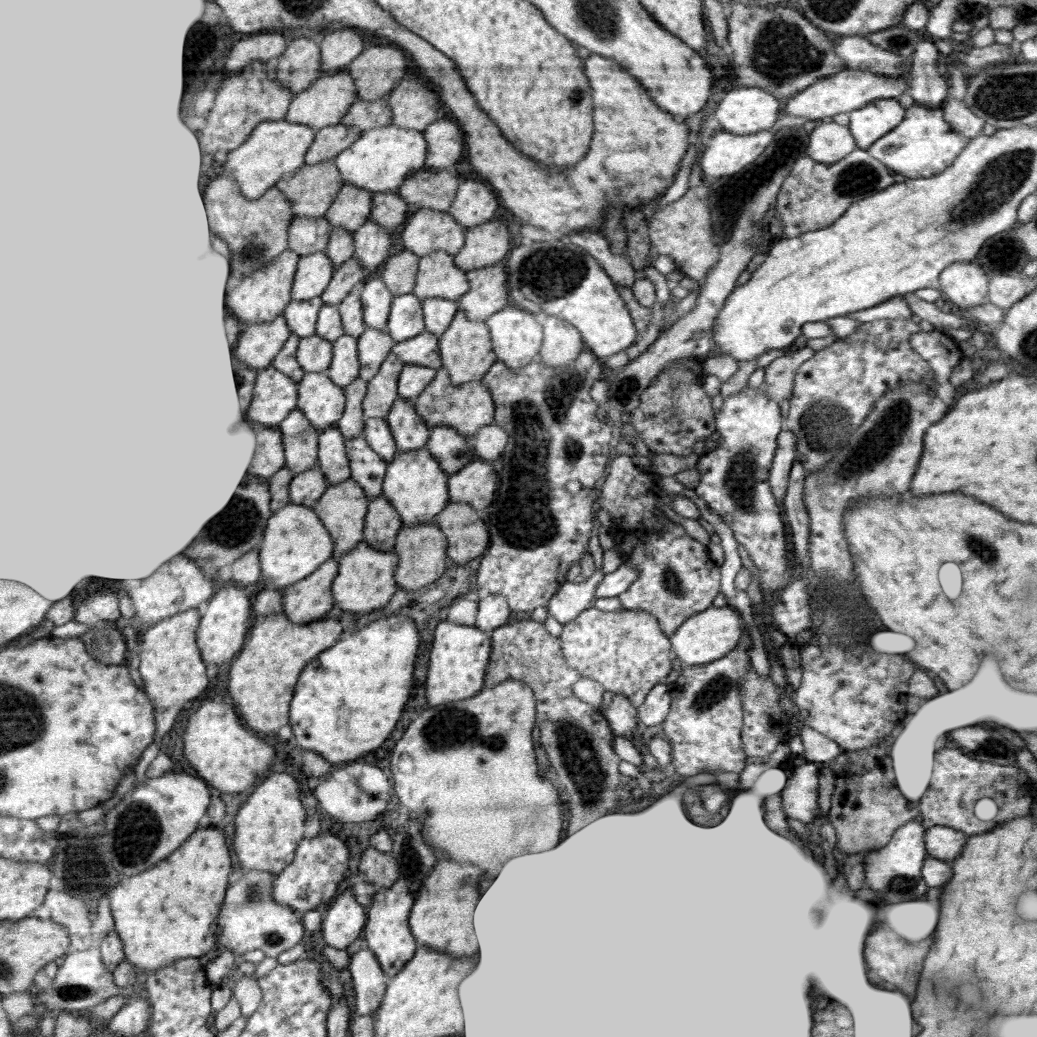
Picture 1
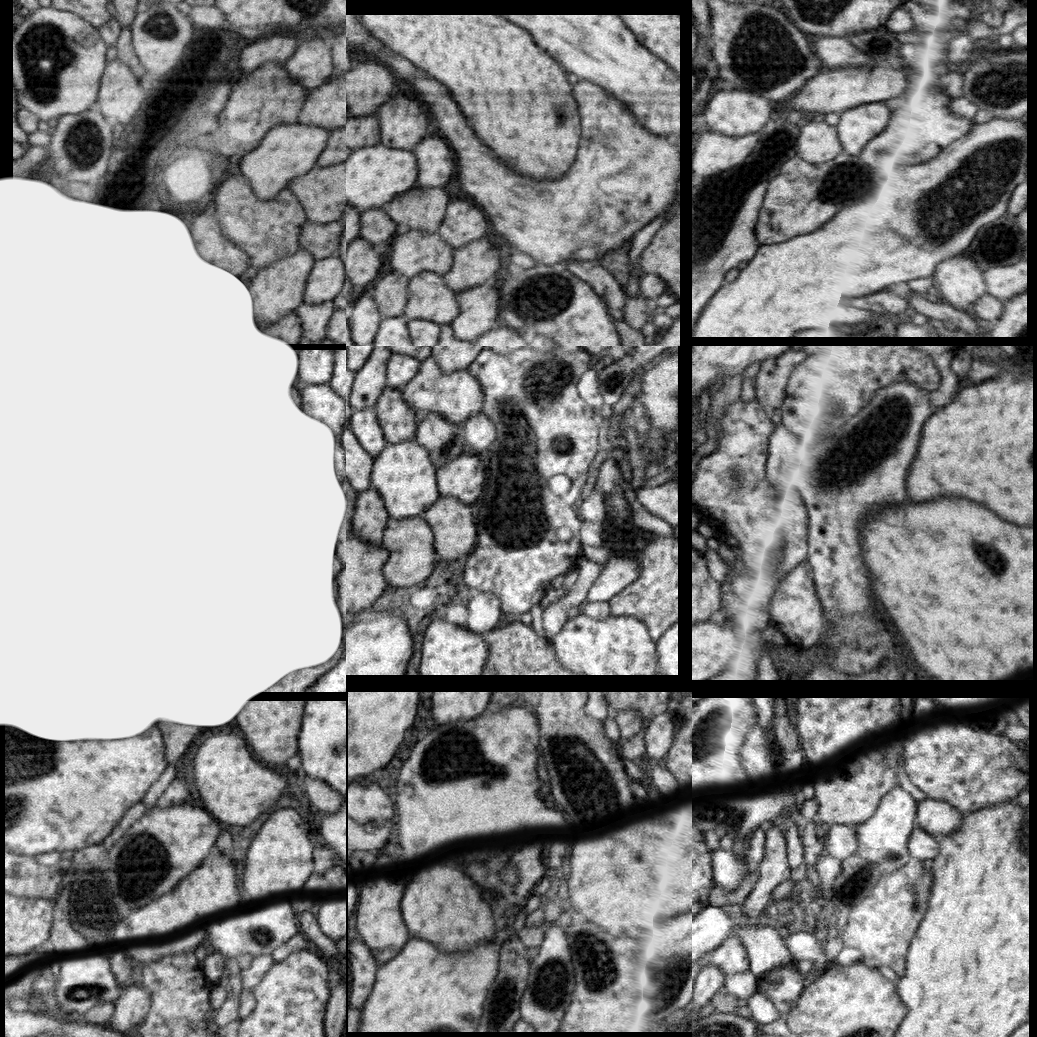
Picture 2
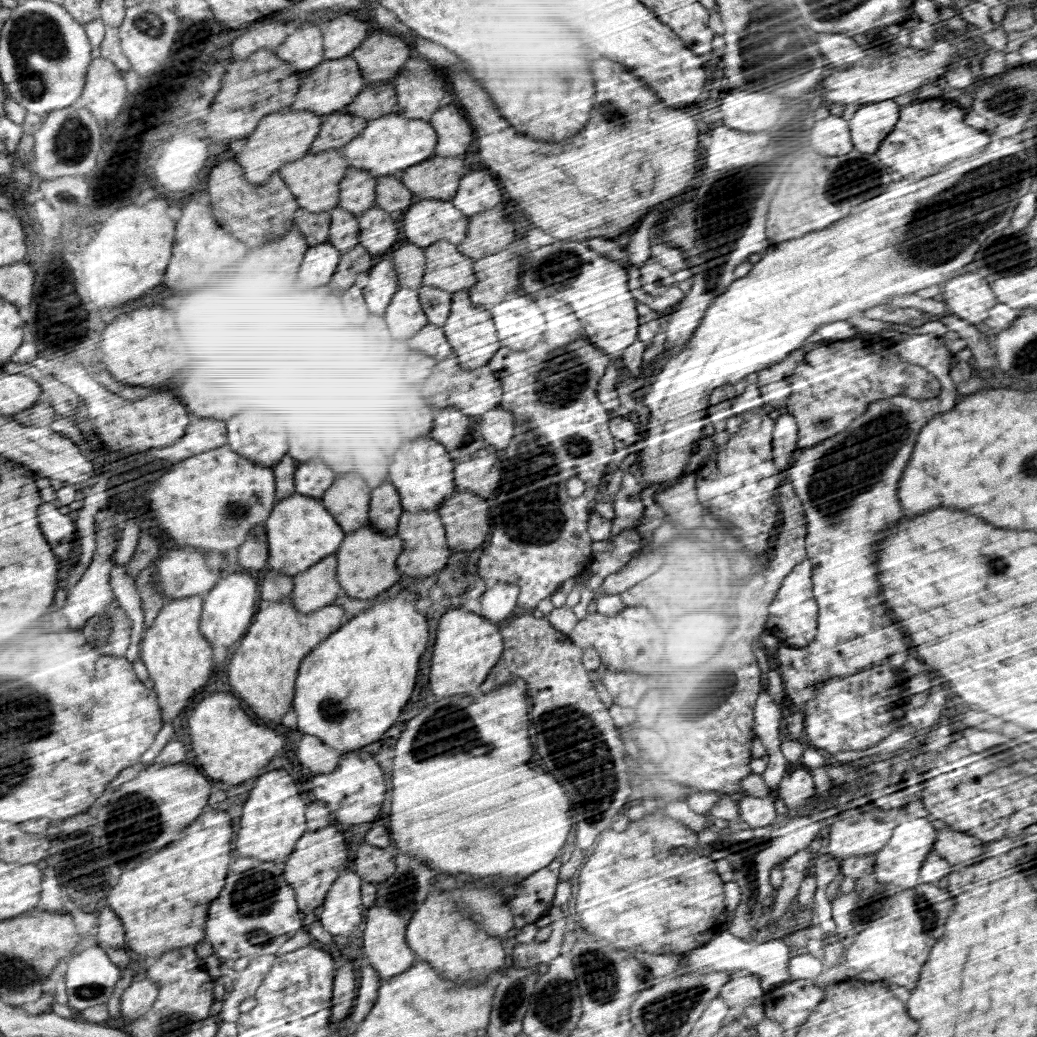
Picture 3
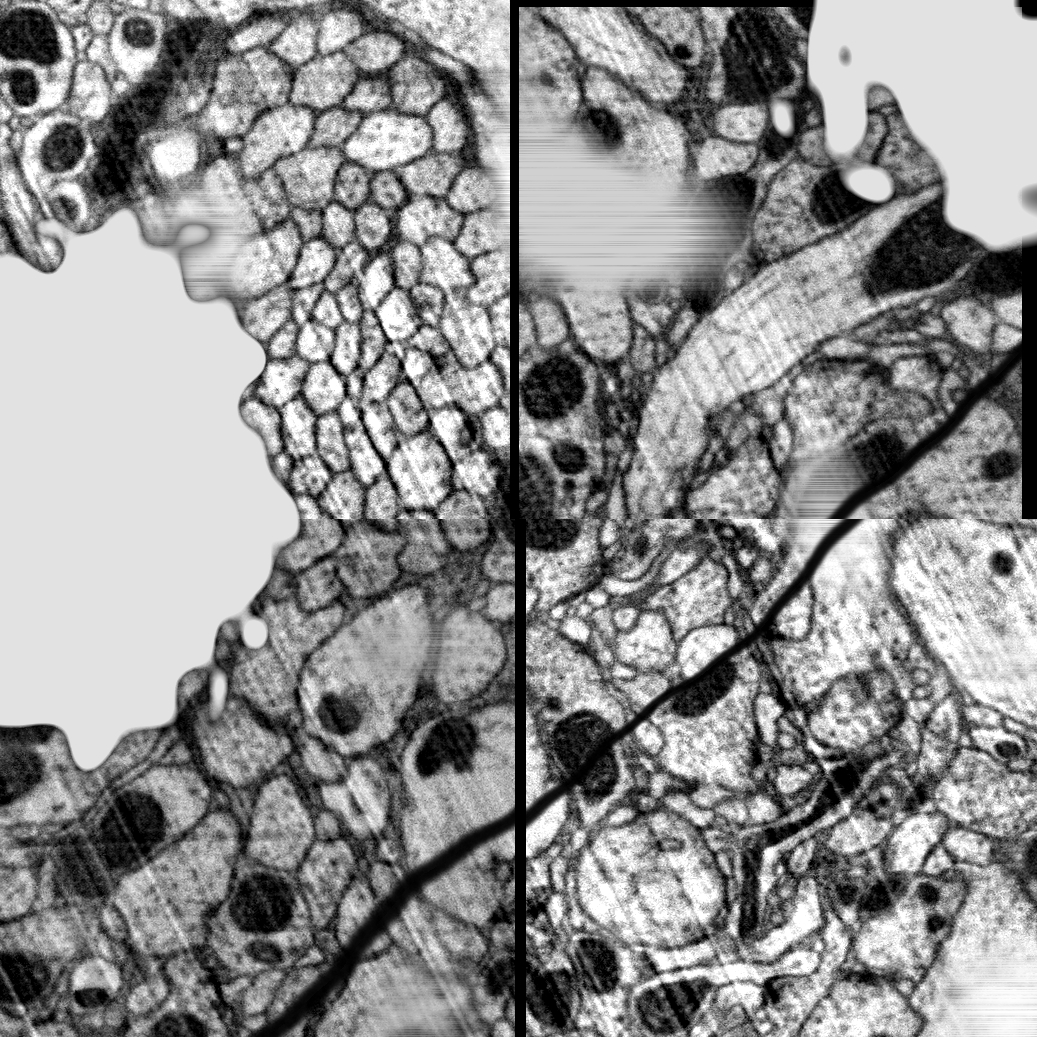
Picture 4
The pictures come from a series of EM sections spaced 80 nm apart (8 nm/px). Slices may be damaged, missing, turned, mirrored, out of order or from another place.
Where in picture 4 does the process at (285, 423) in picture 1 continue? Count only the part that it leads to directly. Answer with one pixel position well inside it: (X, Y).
(299, 421)

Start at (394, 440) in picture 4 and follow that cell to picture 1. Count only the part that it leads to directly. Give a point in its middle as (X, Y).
(377, 432)

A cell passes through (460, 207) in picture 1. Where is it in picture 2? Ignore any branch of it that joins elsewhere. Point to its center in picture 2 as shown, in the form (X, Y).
(466, 223)

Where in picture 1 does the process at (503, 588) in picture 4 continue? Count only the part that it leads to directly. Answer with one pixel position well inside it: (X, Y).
(493, 612)

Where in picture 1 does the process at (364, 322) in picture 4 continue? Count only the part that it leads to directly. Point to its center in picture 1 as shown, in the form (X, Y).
(374, 346)

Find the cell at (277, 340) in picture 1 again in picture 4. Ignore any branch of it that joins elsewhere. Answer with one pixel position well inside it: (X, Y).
(264, 317)

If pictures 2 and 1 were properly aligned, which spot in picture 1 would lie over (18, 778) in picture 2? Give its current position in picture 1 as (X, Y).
(12, 745)

